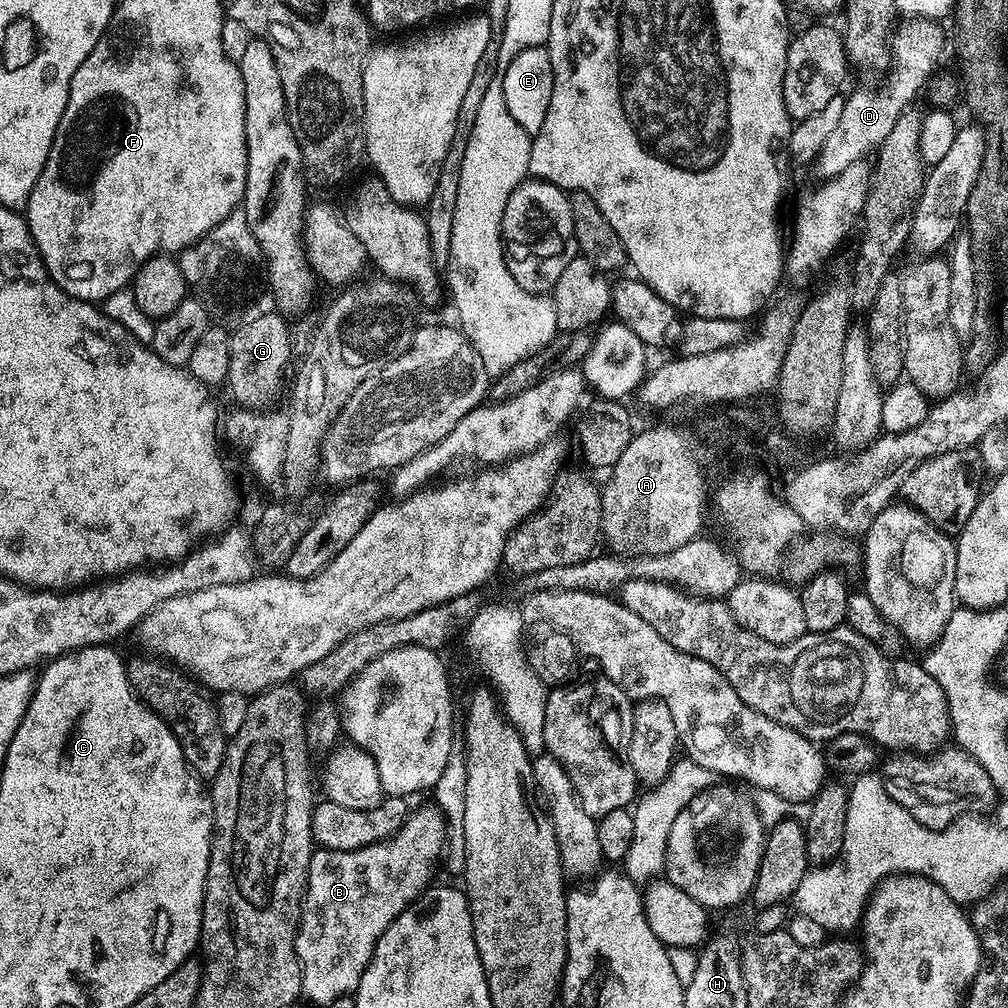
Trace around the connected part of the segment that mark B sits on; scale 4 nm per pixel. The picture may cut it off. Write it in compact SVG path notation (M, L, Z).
M420 808L409 811L404 824L393 836L354 850L313 851L308 863L308 883L304 889L304 903L300 905L300 922L296 926L296 957L300 959L300 986L305 997L326 1006L334 998L353 995L364 973L364 967L372 961L378 938L415 902L424 889L433 883L436 863L446 852L446 823L440 808Z

